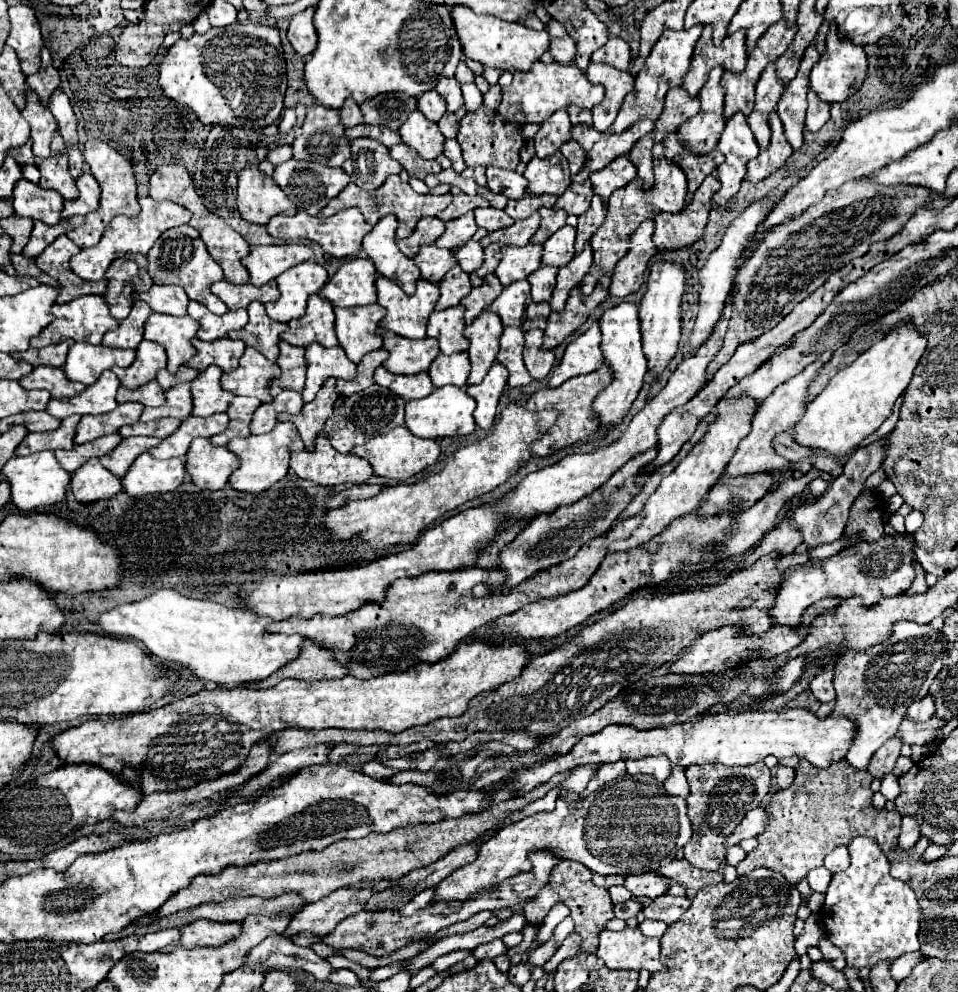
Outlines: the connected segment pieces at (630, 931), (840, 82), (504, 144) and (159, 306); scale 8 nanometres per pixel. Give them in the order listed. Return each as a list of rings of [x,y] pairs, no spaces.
[[[623,928],[621,932],[603,930],[599,934],[597,956],[611,970],[649,970],[663,972],[659,938],[647,938],[639,928]]]
[[[831,28],[827,36],[827,50],[811,70],[811,90],[823,102],[829,102],[829,104],[845,102],[863,84],[865,70],[867,70],[867,58],[865,58],[863,48],[851,44],[849,40],[841,40],[837,36],[837,30]]]
[[[479,106],[477,110],[467,112],[467,116],[461,120],[457,142],[461,144],[465,164],[471,168],[473,166],[497,166],[497,168],[515,170],[515,166],[519,164],[519,150],[525,140],[521,136],[519,124],[503,122],[503,118],[499,118],[497,110]]]
[[[153,284],[151,290],[137,294],[137,300],[145,300],[153,312],[171,316],[185,316],[189,304],[189,298],[181,286],[157,286],[157,284]]]

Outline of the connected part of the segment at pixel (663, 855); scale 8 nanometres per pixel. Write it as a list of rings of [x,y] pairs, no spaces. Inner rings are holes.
[[[625,774],[611,782],[611,786],[597,790],[591,798],[583,798],[577,804],[567,804],[559,798],[553,812],[539,812],[499,830],[495,838],[481,844],[471,864],[461,866],[437,886],[433,904],[441,900],[463,902],[475,892],[491,890],[493,884],[501,884],[505,878],[531,870],[529,854],[535,850],[551,850],[561,860],[581,862],[591,872],[605,876],[655,872],[677,856],[691,834],[693,830],[683,798],[669,796],[655,778],[631,778],[631,774]]]

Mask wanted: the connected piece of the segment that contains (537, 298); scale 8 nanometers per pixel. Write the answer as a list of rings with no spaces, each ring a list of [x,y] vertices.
[[[541,266],[539,270],[535,270],[535,274],[527,278],[527,282],[531,284],[533,302],[547,302],[551,298],[555,288],[555,276],[557,276],[555,266]]]

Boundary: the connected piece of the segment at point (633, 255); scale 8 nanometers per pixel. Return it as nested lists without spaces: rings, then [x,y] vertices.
[[[645,220],[631,236],[631,250],[617,262],[615,272],[611,276],[611,286],[609,286],[611,296],[625,298],[641,288],[645,270],[651,258],[657,254],[657,248],[651,240],[653,230],[655,230],[653,220]]]

